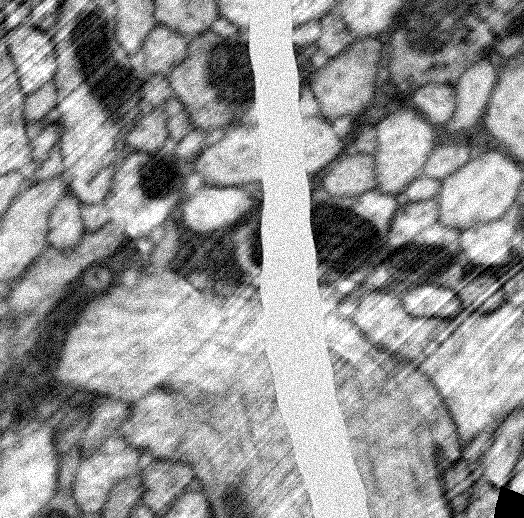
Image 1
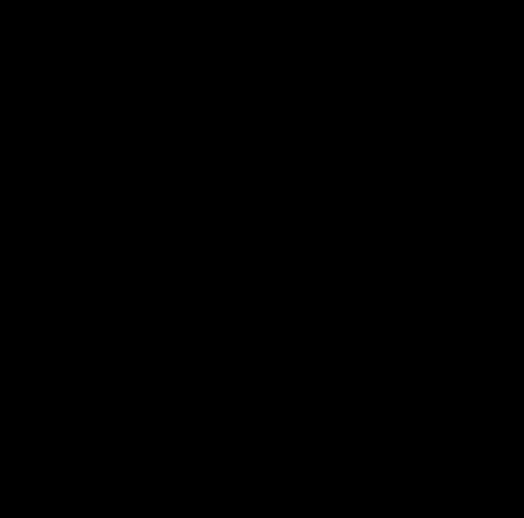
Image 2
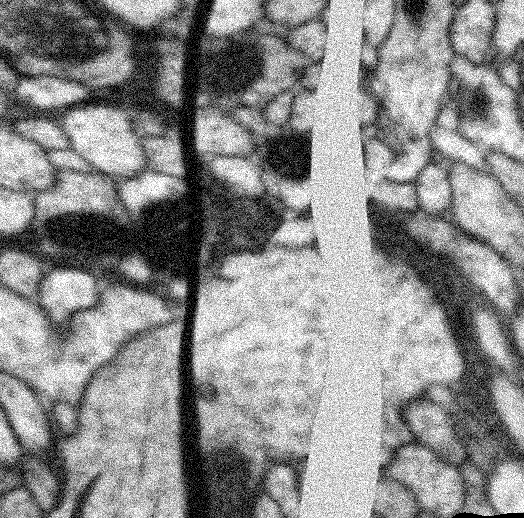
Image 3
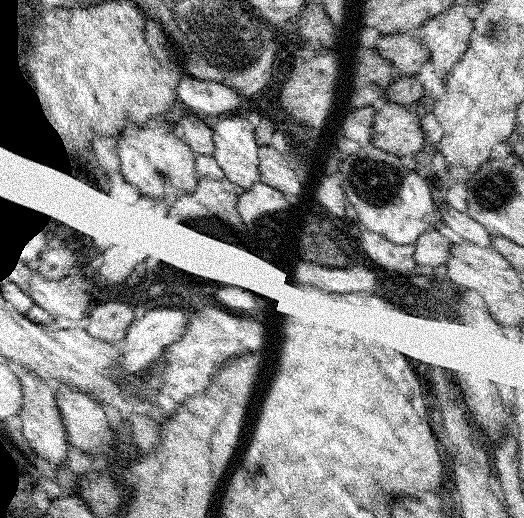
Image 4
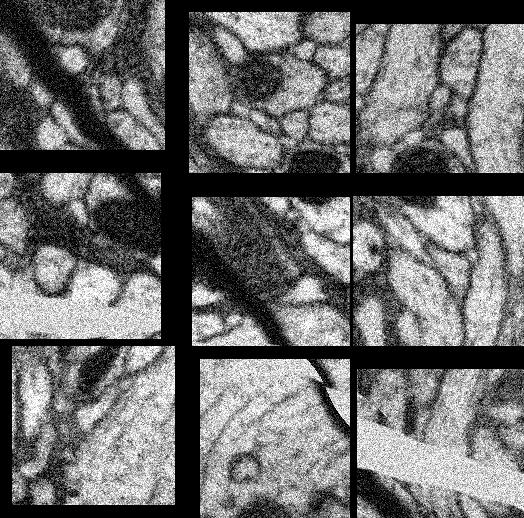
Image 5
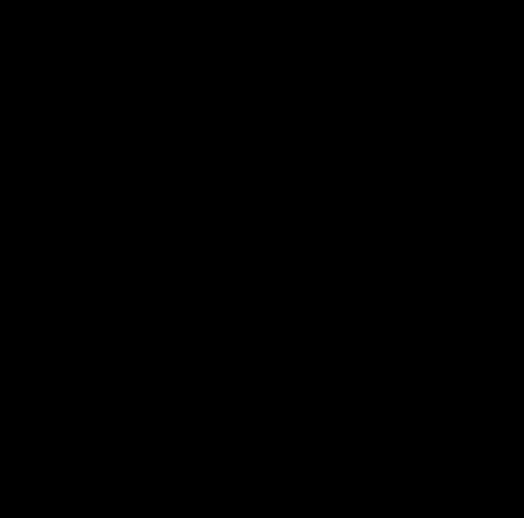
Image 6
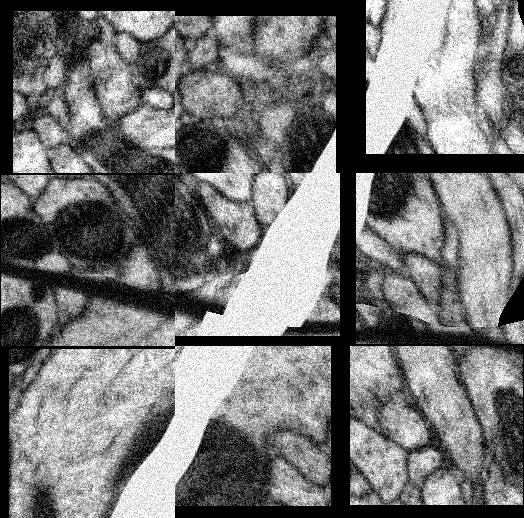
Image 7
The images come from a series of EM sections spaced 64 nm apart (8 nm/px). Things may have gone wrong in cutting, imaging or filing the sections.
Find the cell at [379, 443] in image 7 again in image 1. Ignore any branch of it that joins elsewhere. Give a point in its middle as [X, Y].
[115, 461]

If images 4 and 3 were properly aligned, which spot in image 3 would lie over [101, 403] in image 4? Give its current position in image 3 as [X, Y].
[27, 373]

